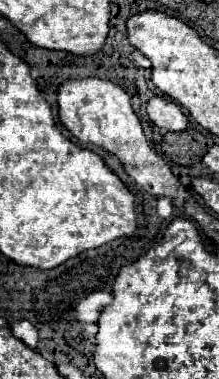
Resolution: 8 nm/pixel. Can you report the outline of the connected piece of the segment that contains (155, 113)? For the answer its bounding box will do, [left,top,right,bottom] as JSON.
[147,96,189,132]

